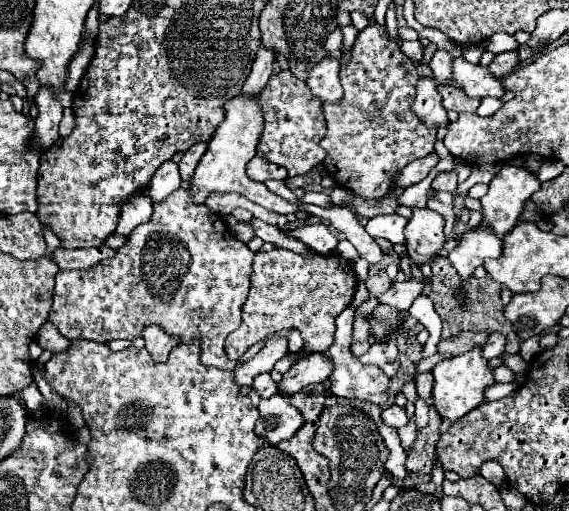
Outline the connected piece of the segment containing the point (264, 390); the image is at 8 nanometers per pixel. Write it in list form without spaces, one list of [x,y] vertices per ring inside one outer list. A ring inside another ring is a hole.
[[[269,373],[257,375],[255,381],[253,381],[253,389],[255,389],[261,397],[271,397],[273,393],[277,393],[277,385],[275,385],[275,381],[271,379]]]

